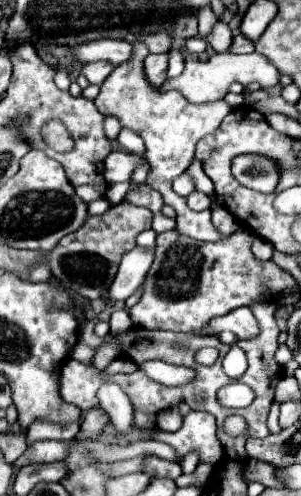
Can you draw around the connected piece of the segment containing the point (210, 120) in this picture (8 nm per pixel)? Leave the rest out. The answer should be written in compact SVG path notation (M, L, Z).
M134 42L134 46L136 46L136 54L132 54L128 62L118 64L118 68L102 82L100 94L96 96L94 104L104 116L108 114L118 116L122 126L132 128L142 136L146 144L146 160L150 164L146 184L158 190L164 196L164 202L176 210L176 230L180 230L180 234L188 234L190 238L204 240L204 242L222 240L220 232L210 222L210 210L202 210L202 212L188 210L184 198L172 190L172 180L188 170L188 166L194 160L196 144L204 136L214 134L218 130L224 116L232 112L232 106L226 100L192 104L178 90L162 92L154 88L144 74L144 58L150 52L142 42Z

